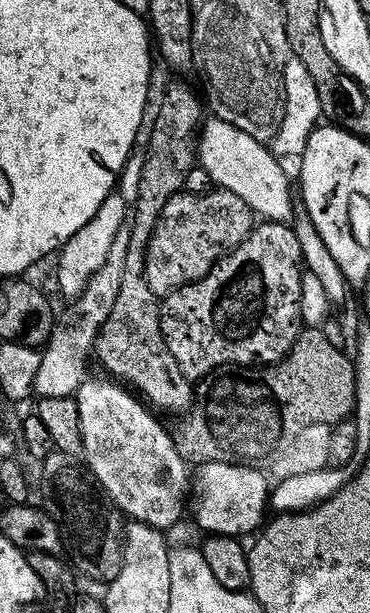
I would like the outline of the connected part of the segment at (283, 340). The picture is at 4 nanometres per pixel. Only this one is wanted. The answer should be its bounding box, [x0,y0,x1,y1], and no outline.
[158,220,303,379]

